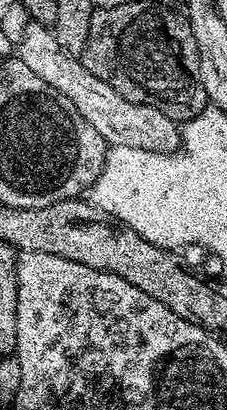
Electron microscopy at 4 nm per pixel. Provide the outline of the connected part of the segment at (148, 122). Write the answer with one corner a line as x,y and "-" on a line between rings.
28,21
25,36
17,44
17,57
66,98
82,118
93,124
108,147
141,148
158,154
169,154
180,149
181,130
174,118
165,116
165,112
152,106
125,100
121,92
105,84
105,80
93,76
93,72
89,72
89,68
85,68
83,61
76,55
63,51
48,27

